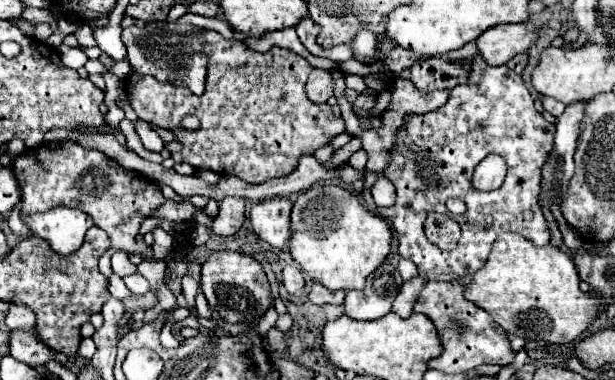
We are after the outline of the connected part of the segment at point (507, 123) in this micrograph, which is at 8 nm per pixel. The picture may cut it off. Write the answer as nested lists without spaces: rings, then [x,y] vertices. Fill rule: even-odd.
[[[474,55],[474,59],[472,59],[472,73],[470,73],[470,77],[468,77],[468,83],[466,83],[466,85],[454,87],[454,89],[450,91],[448,103],[442,105],[438,111],[432,111],[432,113],[426,113],[426,115],[406,115],[406,117],[404,117],[404,125],[402,125],[402,129],[398,131],[396,137],[398,137],[398,143],[396,143],[396,147],[392,149],[390,167],[384,171],[384,177],[390,179],[390,181],[394,183],[394,187],[396,187],[396,203],[394,203],[392,207],[378,207],[378,205],[374,205],[372,195],[370,195],[370,189],[372,189],[372,185],[376,183],[376,177],[378,177],[376,173],[368,173],[368,175],[366,175],[366,179],[364,179],[364,189],[362,189],[362,201],[366,203],[368,209],[372,207],[372,211],[374,211],[376,215],[380,215],[380,217],[384,217],[386,221],[392,223],[392,227],[394,227],[394,231],[396,231],[396,239],[398,239],[398,253],[400,253],[400,257],[414,261],[416,267],[418,267],[420,277],[424,277],[424,279],[428,279],[428,281],[452,281],[452,279],[458,279],[458,277],[464,277],[464,275],[474,275],[476,269],[482,269],[482,267],[484,267],[484,261],[488,259],[488,253],[490,253],[490,249],[492,249],[492,243],[494,243],[496,237],[498,237],[500,233],[504,233],[504,231],[516,231],[516,233],[524,235],[526,239],[530,239],[530,241],[536,243],[536,245],[548,245],[548,243],[550,243],[550,229],[548,229],[548,223],[546,223],[546,219],[544,219],[544,215],[542,215],[542,209],[540,209],[540,205],[538,205],[538,191],[540,191],[540,169],[542,169],[542,165],[544,165],[544,157],[548,157],[548,153],[552,151],[554,125],[548,123],[548,121],[534,109],[534,99],[530,97],[530,93],[528,93],[524,81],[522,81],[522,77],[516,75],[512,69],[508,69],[506,65],[490,67],[490,65],[486,65],[486,63],[482,61],[480,55]],[[490,153],[498,153],[498,155],[502,155],[502,157],[506,159],[506,163],[508,163],[508,175],[506,175],[506,179],[504,179],[504,183],[502,183],[500,189],[496,189],[496,191],[476,191],[476,189],[472,187],[472,183],[470,183],[470,181],[472,181],[472,173],[474,173],[474,167],[476,167],[486,155],[490,155]],[[450,197],[462,197],[462,199],[466,201],[466,207],[468,207],[468,209],[466,209],[464,215],[454,215],[454,221],[456,221],[456,223],[460,225],[460,229],[462,229],[460,243],[458,243],[456,249],[452,249],[452,251],[442,251],[442,249],[438,249],[438,247],[434,247],[434,245],[424,245],[424,219],[426,219],[426,215],[428,215],[430,211],[438,211],[438,213],[450,215],[450,211],[446,209],[446,199],[450,199]]]

